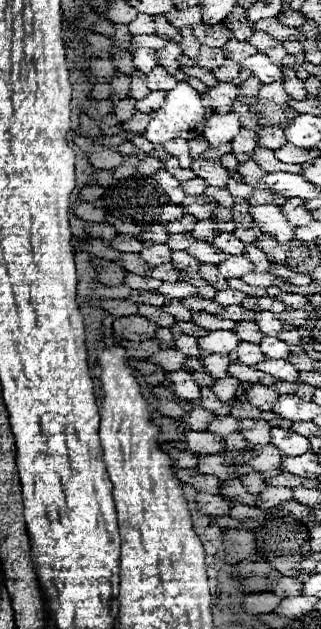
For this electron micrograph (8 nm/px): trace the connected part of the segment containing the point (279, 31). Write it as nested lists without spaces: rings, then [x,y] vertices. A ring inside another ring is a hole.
[[[264,19],[264,21],[258,21],[258,23],[254,23],[254,31],[264,31],[264,33],[268,33],[272,39],[276,39],[276,41],[300,39],[300,31],[298,31],[298,29],[284,27],[278,19]]]

